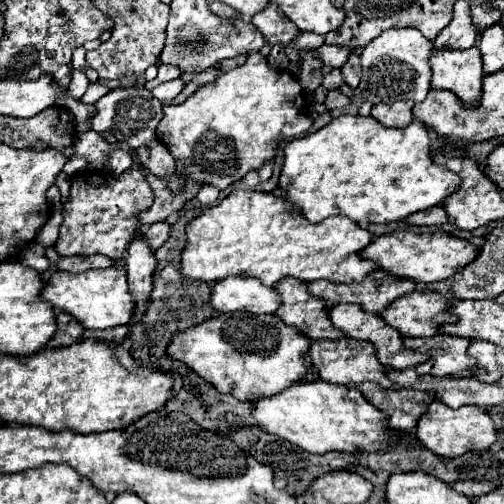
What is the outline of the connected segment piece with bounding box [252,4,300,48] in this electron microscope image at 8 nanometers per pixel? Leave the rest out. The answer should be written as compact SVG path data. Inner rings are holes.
M268 4L266 10L256 14L252 18L252 24L258 26L270 46L282 44L286 48L296 38L296 34L300 34L300 30L296 30L296 26L284 16L284 12L276 4Z

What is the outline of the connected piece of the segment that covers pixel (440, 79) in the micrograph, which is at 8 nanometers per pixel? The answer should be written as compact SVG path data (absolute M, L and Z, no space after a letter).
M472 46L468 50L440 50L440 54L430 56L430 66L432 66L432 88L454 92L464 106L476 106L480 102L484 70L478 48Z

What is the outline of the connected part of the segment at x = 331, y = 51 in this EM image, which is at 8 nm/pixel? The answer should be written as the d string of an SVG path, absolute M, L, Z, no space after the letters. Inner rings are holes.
M324 44L324 46L320 46L320 48L316 50L316 54L318 54L318 58L320 58L326 66L330 66L330 68L342 68L342 66L346 64L348 56L352 54L352 48L348 48L348 46L328 46L328 44Z

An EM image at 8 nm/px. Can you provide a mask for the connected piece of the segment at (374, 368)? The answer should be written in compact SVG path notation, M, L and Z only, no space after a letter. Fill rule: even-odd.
M340 338L340 340L316 340L310 348L314 370L320 374L322 380L334 384L360 384L360 382L376 382L382 388L396 388L394 382L386 376L386 368L380 364L376 356L376 348L370 342Z

